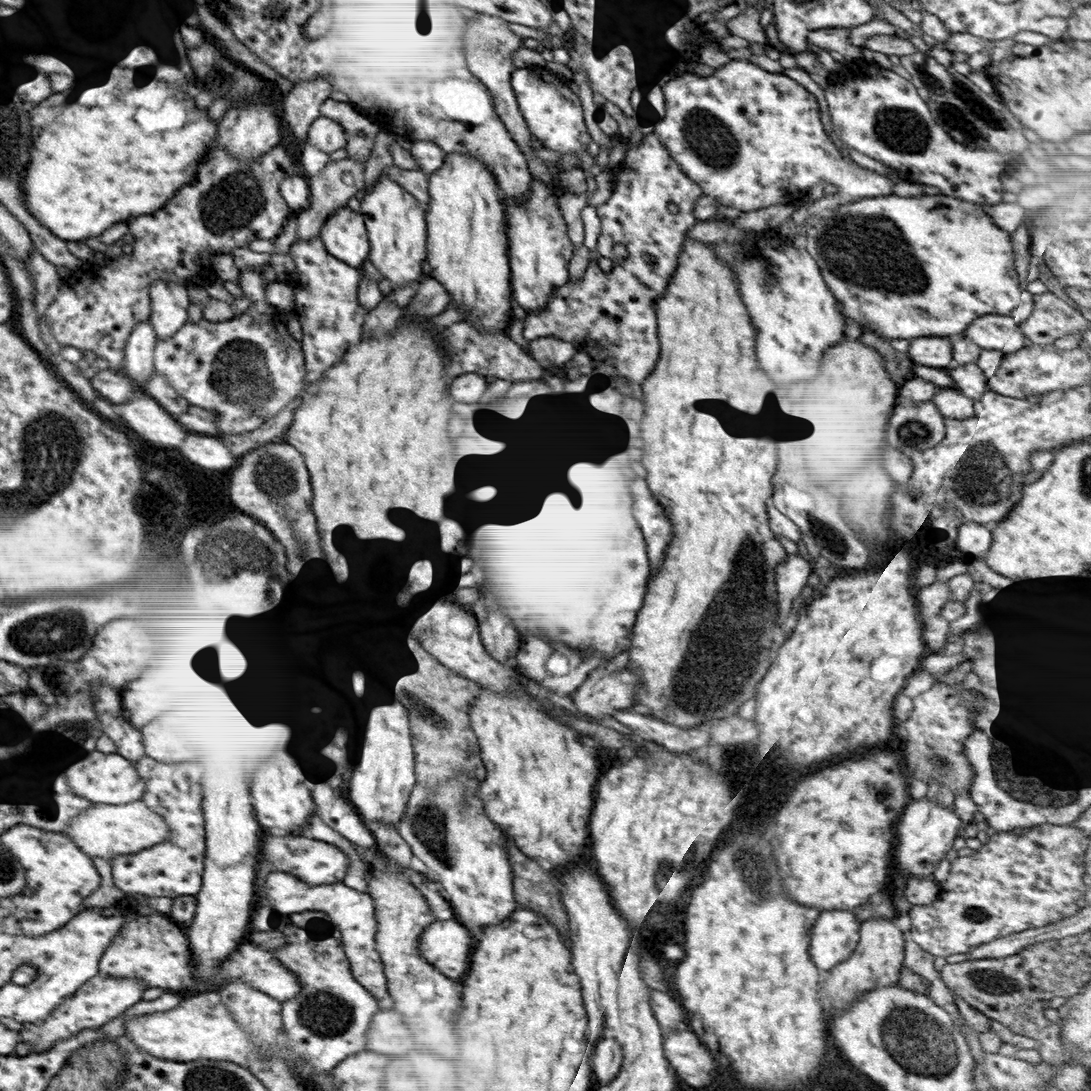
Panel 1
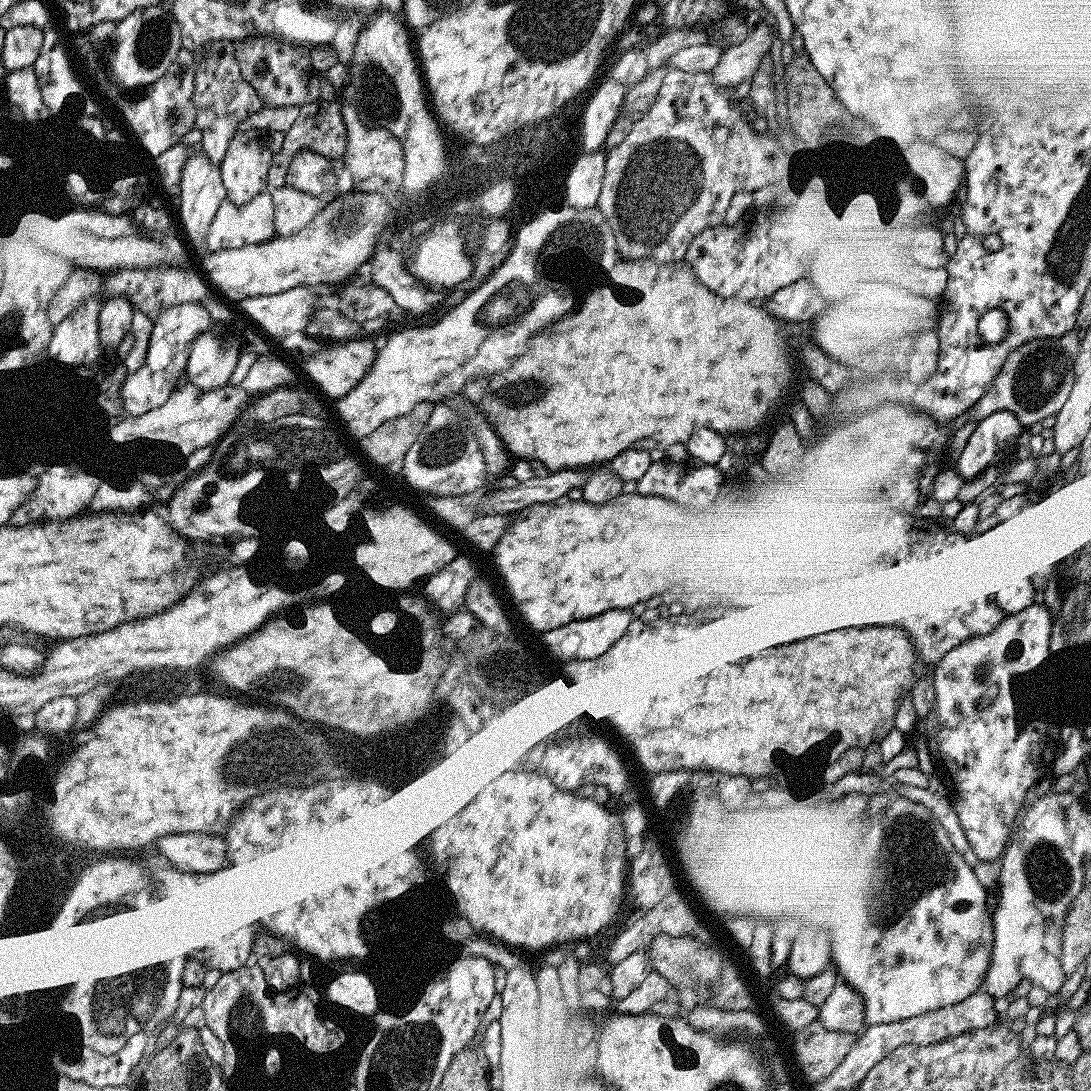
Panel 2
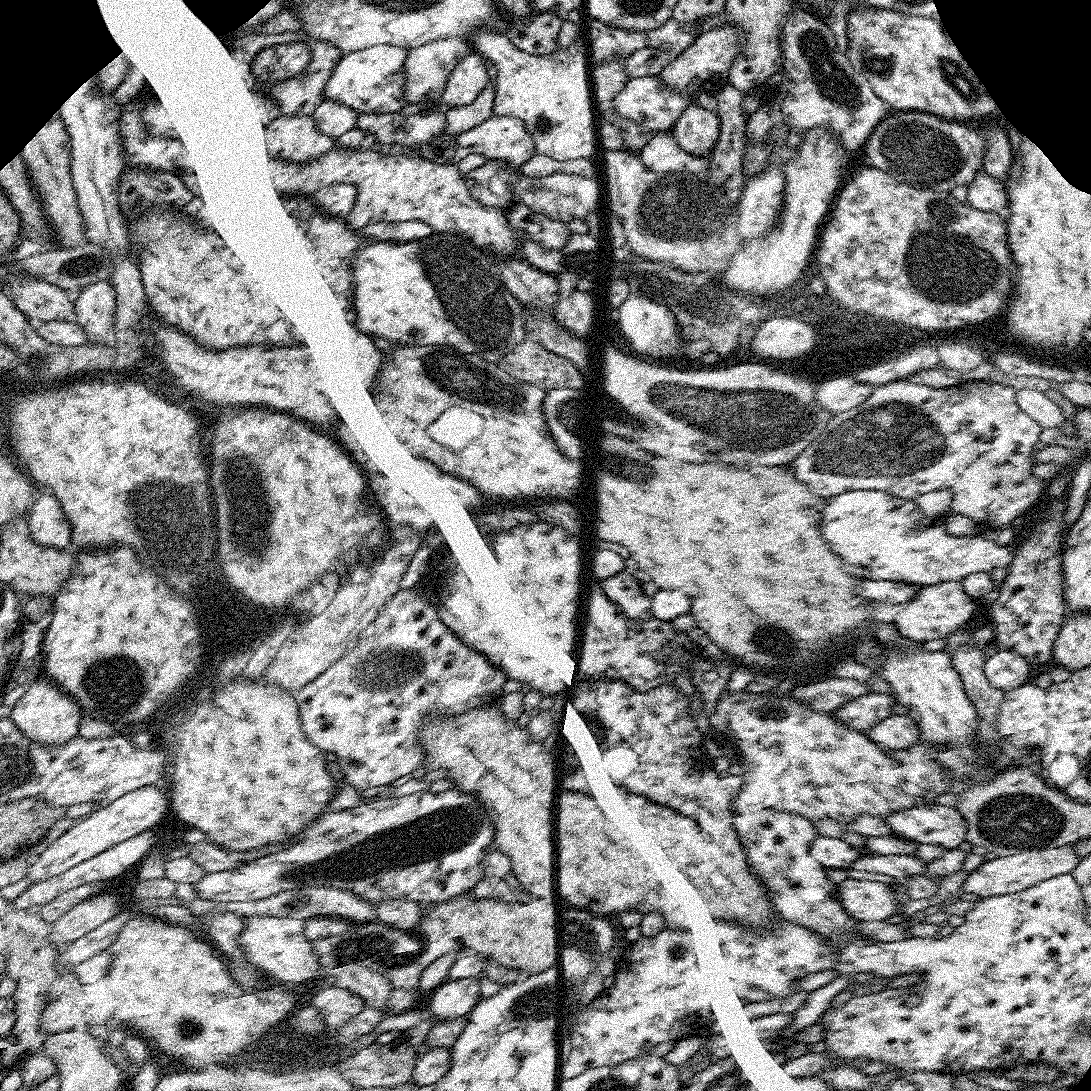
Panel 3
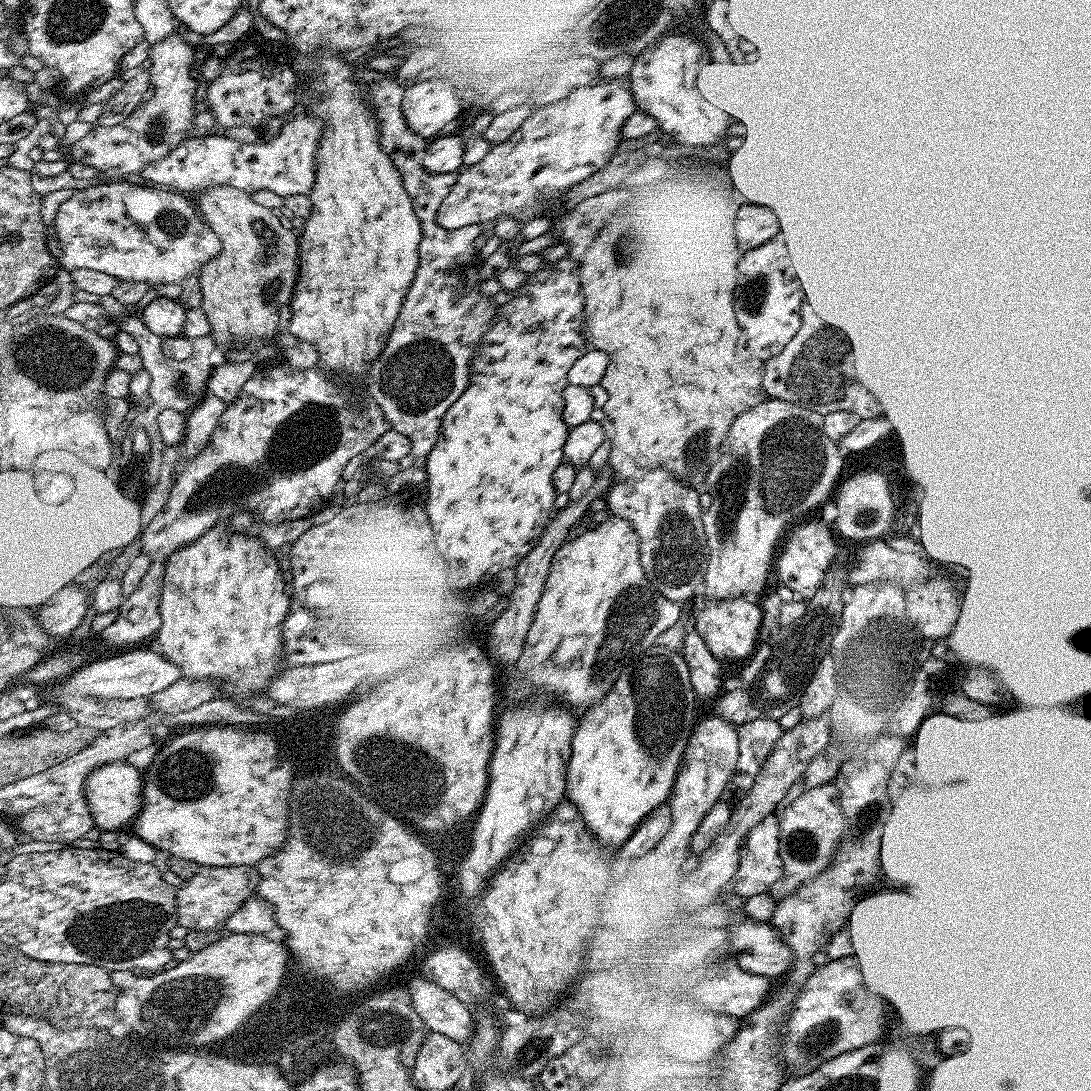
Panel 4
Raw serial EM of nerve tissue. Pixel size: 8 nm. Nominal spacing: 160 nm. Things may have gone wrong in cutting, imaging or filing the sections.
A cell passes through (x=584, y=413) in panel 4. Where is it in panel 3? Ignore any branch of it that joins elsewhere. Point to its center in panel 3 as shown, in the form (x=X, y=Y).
(x=621, y=590)

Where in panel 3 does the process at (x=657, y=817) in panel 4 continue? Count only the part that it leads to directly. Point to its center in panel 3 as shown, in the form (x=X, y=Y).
(x=413, y=231)

